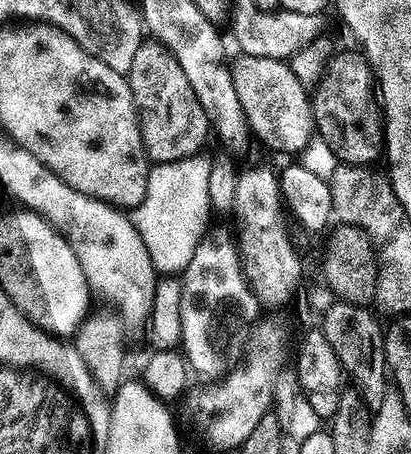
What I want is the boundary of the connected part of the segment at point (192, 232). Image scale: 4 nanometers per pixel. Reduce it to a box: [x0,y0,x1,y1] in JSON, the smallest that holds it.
[133,154,212,273]

